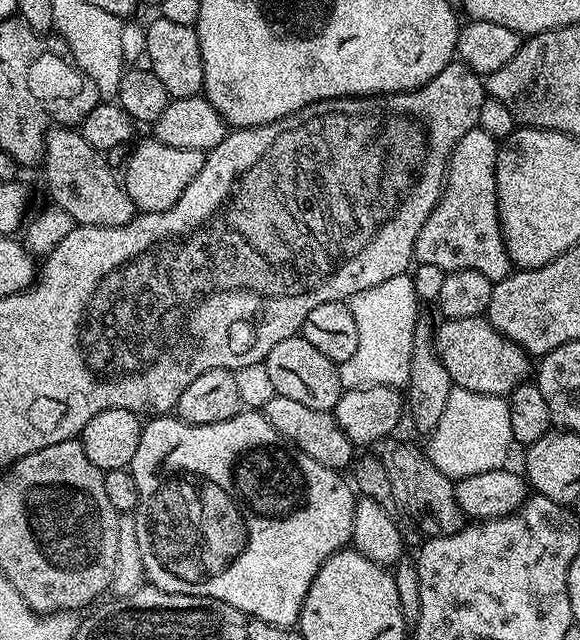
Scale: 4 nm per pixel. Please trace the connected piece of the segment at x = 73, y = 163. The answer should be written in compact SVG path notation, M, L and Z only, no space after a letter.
M56 125L47 132L41 169L47 177L50 201L81 226L123 227L135 219L137 213L133 200L129 200L120 175L111 171L100 151L91 147L78 129Z

